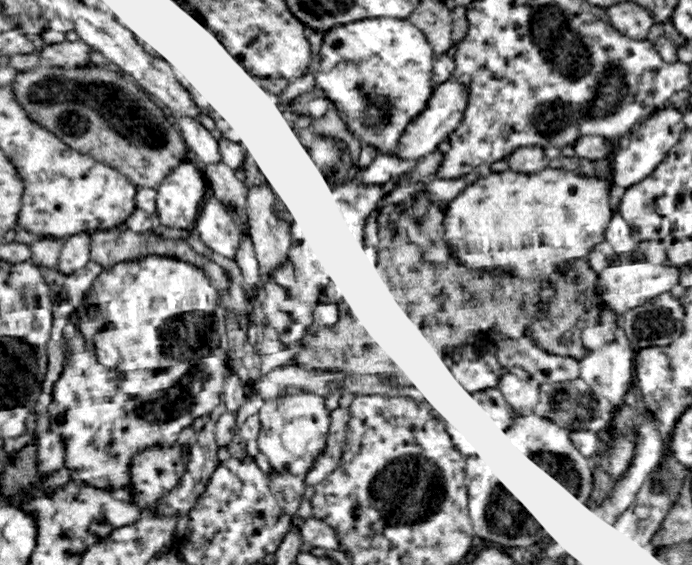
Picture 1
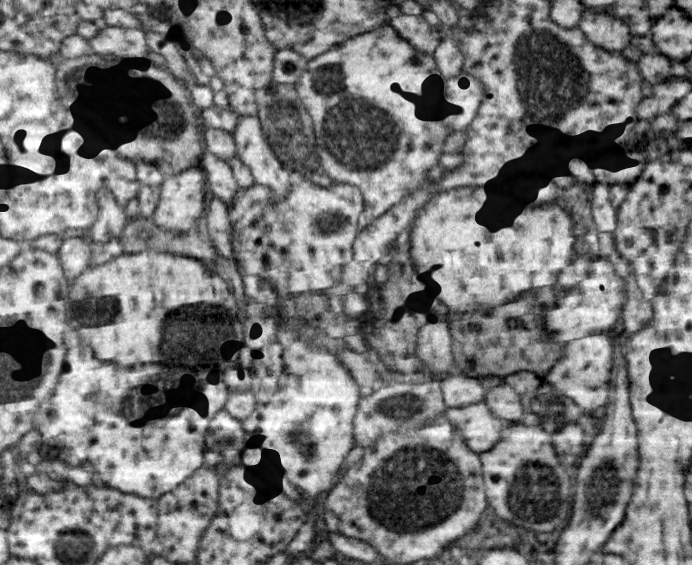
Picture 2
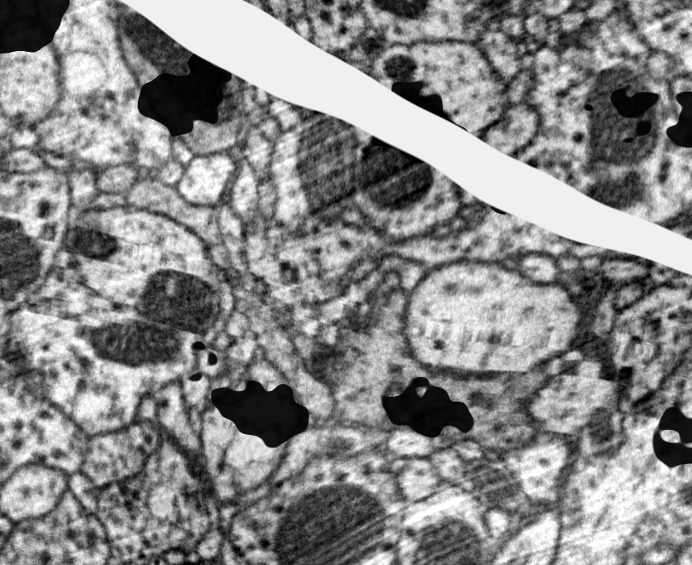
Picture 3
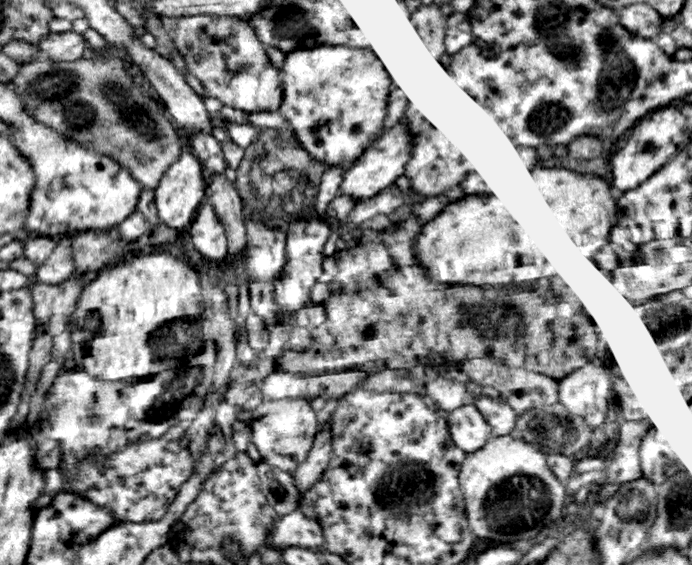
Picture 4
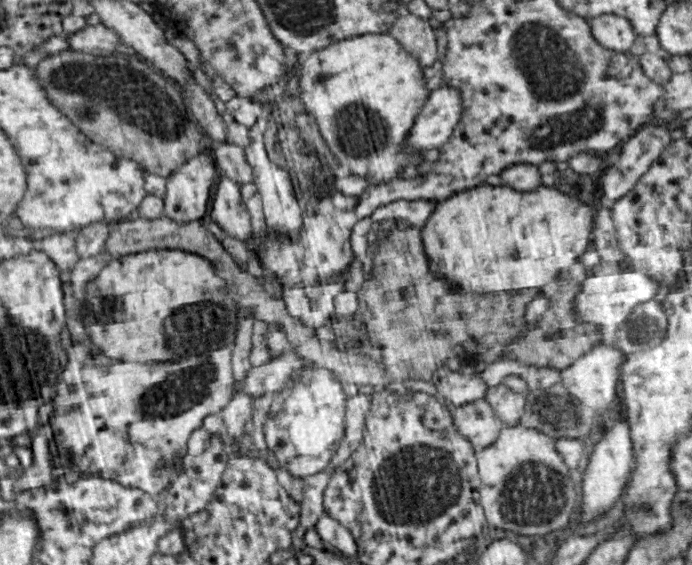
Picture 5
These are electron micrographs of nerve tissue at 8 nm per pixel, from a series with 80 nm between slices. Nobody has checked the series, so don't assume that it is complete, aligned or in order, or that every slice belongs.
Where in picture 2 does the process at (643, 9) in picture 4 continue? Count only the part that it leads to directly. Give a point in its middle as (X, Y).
(607, 32)

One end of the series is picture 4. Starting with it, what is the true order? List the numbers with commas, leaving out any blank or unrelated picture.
4, 1, 5, 3, 2

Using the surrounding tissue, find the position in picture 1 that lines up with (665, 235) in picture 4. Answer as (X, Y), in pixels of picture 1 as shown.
(668, 230)

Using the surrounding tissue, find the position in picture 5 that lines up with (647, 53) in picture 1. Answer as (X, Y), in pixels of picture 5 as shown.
(633, 66)

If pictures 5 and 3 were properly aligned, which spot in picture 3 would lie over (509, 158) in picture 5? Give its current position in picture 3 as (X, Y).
(529, 240)

